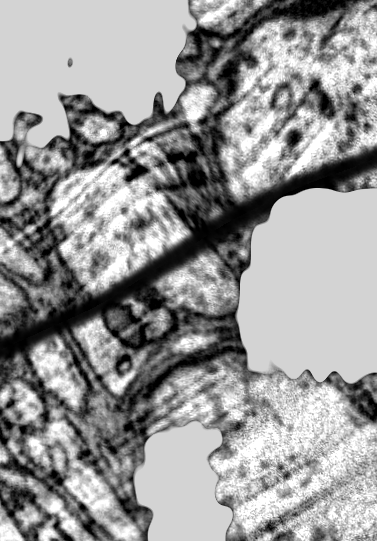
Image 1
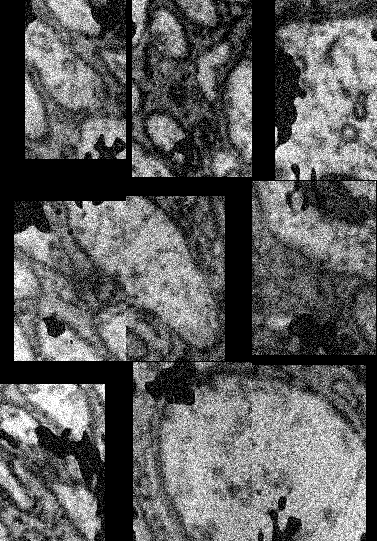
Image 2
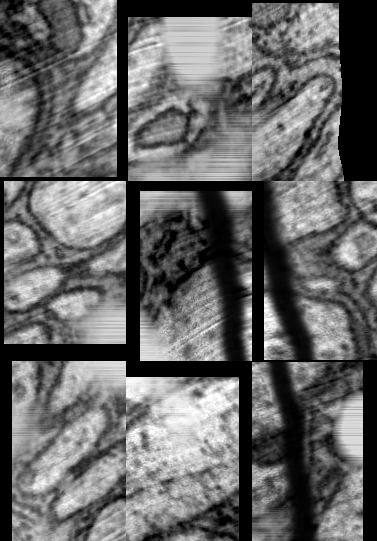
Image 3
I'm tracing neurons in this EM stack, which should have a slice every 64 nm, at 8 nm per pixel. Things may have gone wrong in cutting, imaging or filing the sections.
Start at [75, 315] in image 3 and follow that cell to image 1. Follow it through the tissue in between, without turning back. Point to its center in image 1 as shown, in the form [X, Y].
[94, 129]

